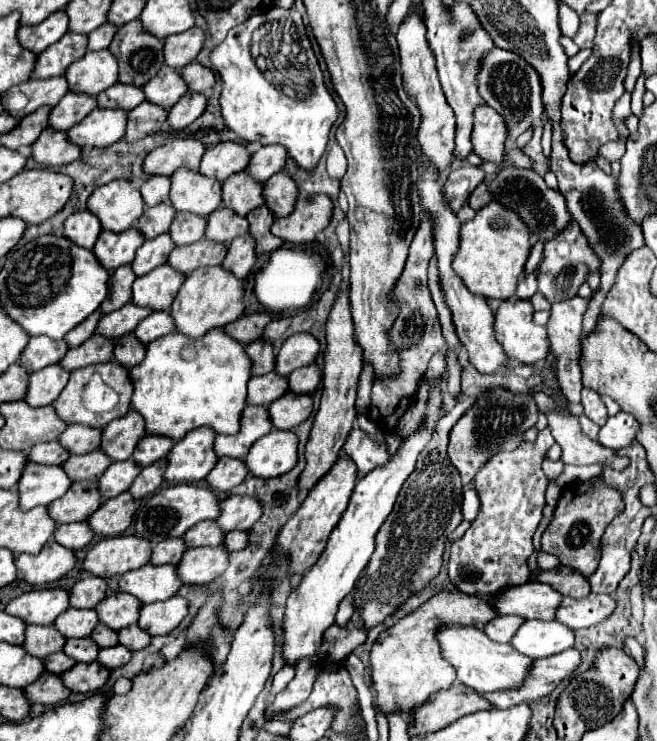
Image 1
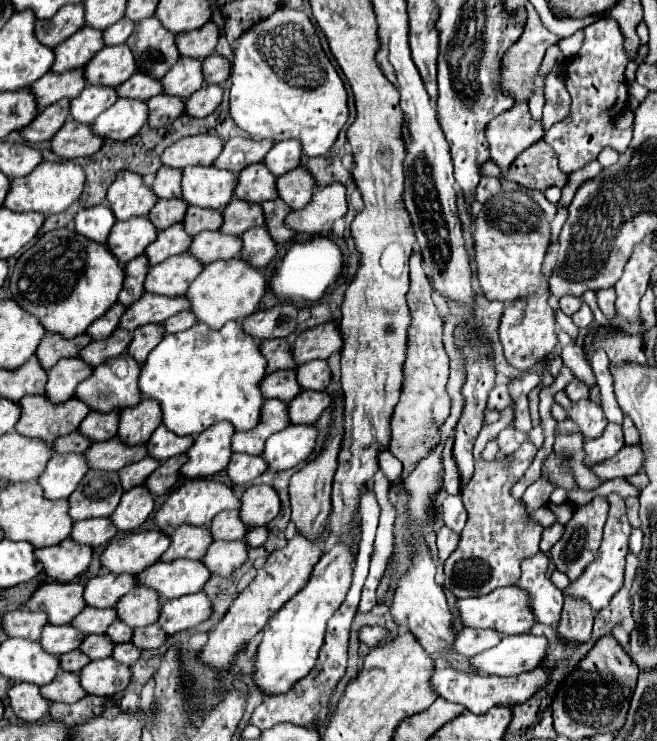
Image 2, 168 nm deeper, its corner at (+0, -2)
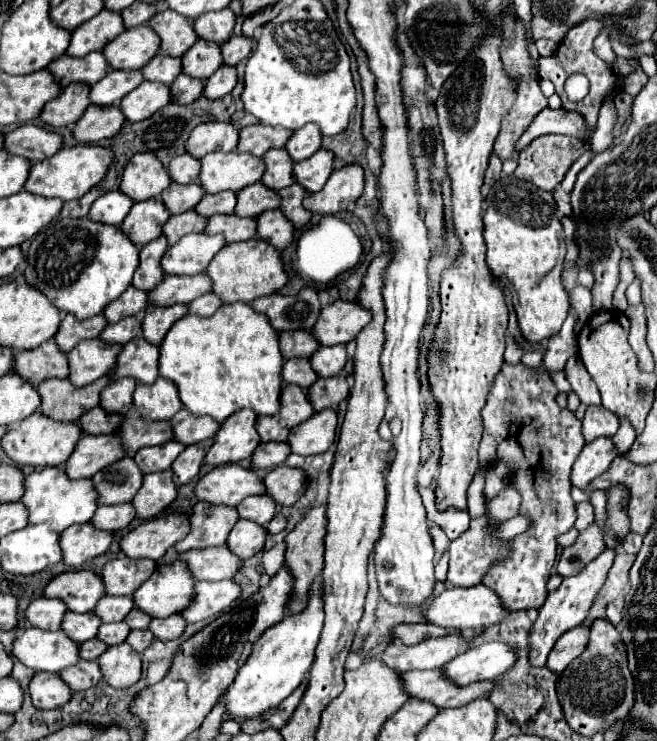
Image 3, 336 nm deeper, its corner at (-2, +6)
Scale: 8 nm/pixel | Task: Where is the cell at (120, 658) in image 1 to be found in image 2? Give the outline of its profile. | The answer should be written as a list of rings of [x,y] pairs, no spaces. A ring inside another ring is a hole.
[[[127,642],[127,644],[117,644],[115,648],[113,648],[113,654],[111,654],[117,662],[121,662],[121,664],[125,664],[125,666],[131,666],[131,664],[135,664],[137,662],[137,658],[141,656],[141,650],[137,648],[137,646],[133,646],[131,642]]]

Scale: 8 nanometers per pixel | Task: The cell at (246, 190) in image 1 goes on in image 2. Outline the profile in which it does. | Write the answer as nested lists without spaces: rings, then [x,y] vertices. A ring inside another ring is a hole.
[[[259,162],[259,164],[247,166],[237,178],[233,198],[253,202],[253,204],[261,204],[265,200],[275,200],[277,198],[275,180],[277,178],[265,168],[265,164]]]

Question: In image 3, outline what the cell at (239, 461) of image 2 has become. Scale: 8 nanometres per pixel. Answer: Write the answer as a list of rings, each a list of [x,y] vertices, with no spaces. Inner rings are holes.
[[[261,442],[253,452],[253,468],[275,468],[291,454],[287,442]]]

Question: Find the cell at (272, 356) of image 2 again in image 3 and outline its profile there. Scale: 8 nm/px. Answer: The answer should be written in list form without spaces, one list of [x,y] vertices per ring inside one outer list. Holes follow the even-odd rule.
[[[293,330],[293,332],[281,332],[281,352],[283,356],[297,358],[305,356],[309,358],[321,344],[315,340],[315,336],[307,330]]]

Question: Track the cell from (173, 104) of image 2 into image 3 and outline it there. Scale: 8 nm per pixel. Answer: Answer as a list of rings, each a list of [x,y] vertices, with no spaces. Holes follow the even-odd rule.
[[[179,74],[179,78],[171,84],[173,102],[191,104],[191,102],[195,102],[203,94],[203,88],[205,88],[205,80],[191,78],[187,74]]]

